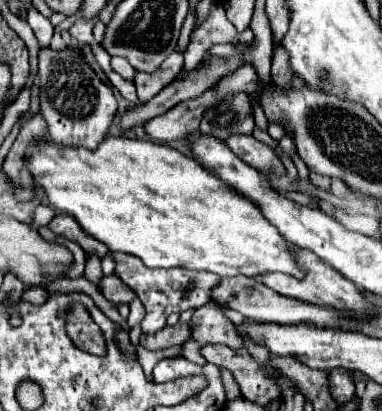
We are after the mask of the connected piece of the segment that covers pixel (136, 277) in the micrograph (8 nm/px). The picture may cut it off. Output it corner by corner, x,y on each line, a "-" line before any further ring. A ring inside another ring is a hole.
114,252
112,254
116,260
116,276
130,286
136,296
140,298
140,302
146,306
146,318
142,320
140,328
142,334
156,334
158,330
162,330
166,326
166,318
172,312
184,312
190,308
200,308
206,302
210,302
210,290
220,282
220,276
210,274
210,272
194,272
194,270
186,270
186,268
172,268
172,270
164,270
164,268
148,268
140,262
140,258
132,256
132,254
122,254
122,252

